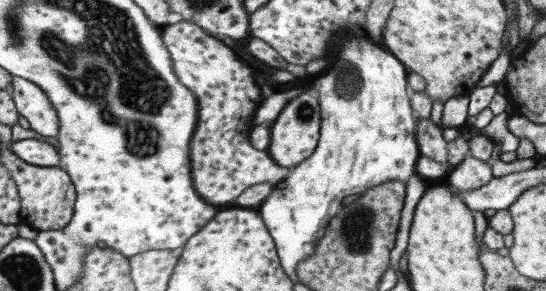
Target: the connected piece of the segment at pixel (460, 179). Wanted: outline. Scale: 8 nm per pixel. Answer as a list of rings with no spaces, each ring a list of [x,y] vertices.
[[[469,156],[463,163],[452,167],[447,176],[451,187],[461,192],[482,188],[494,178],[491,163],[475,156]]]

